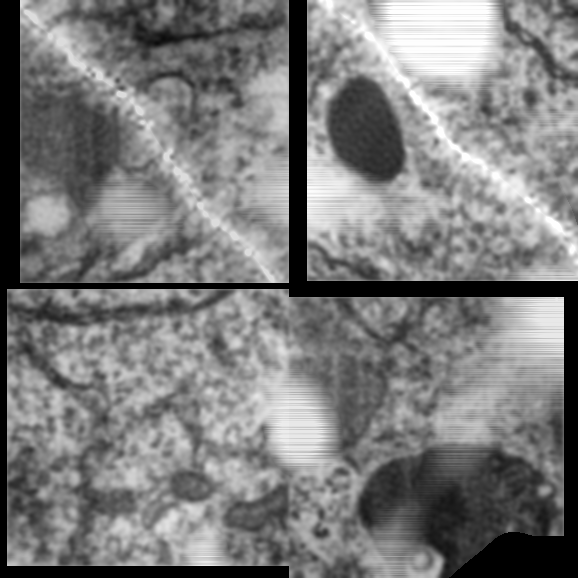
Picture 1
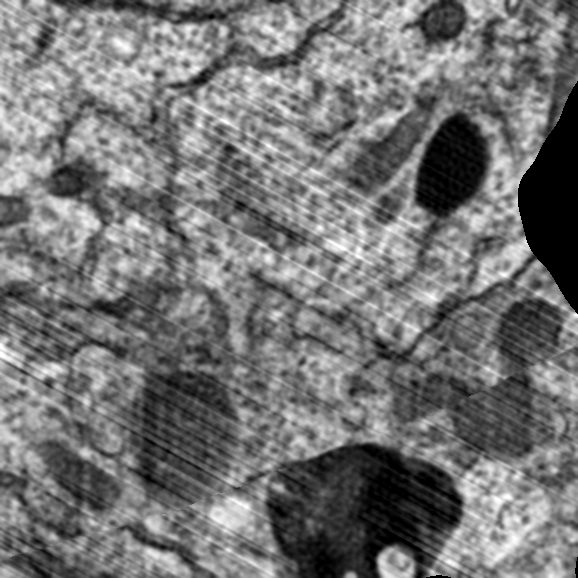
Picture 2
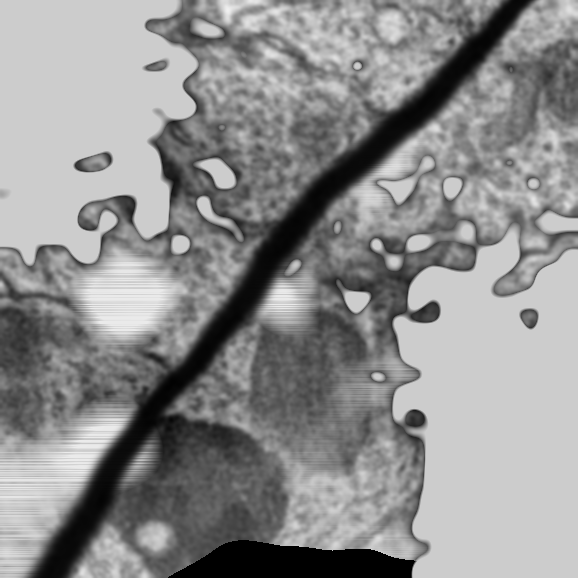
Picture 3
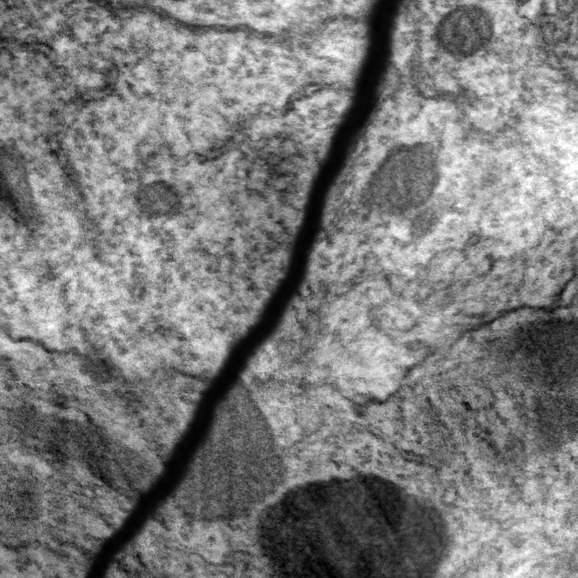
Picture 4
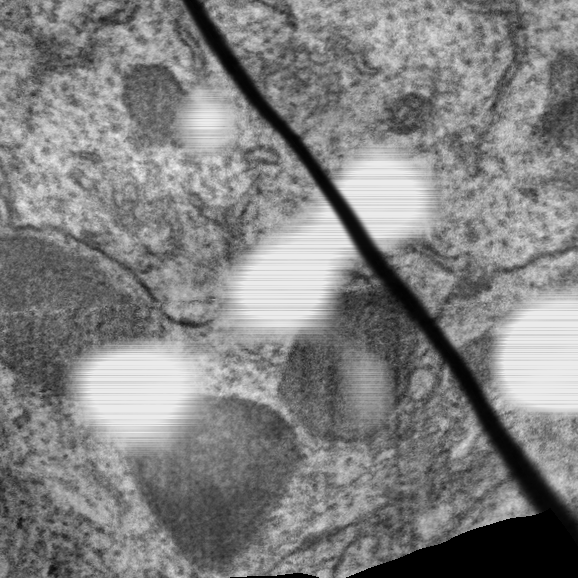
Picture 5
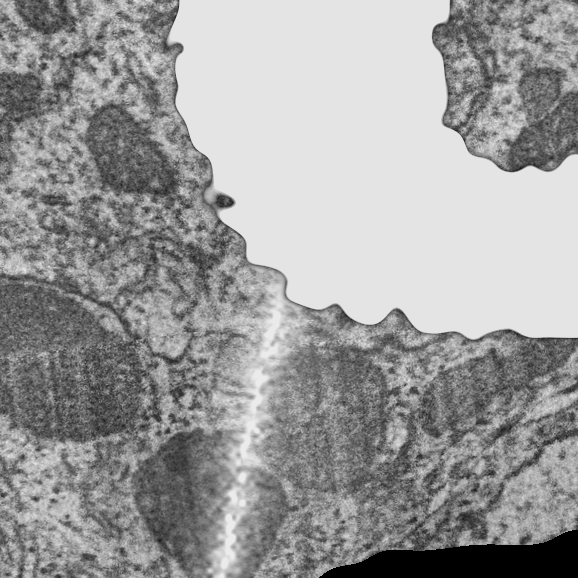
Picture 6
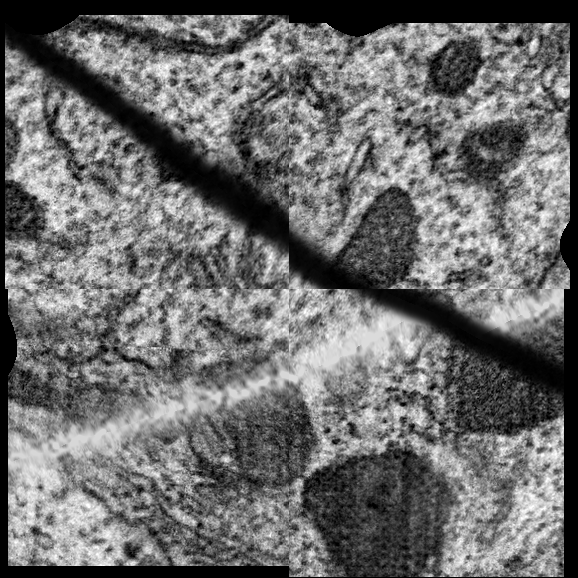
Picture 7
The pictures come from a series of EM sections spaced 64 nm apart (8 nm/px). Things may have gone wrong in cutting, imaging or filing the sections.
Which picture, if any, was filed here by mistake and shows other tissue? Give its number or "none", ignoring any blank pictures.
none

